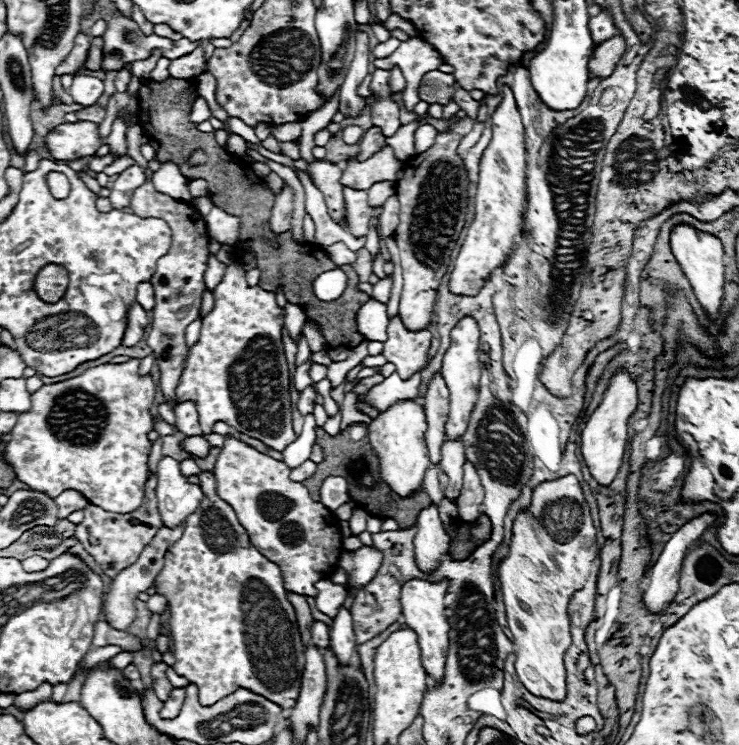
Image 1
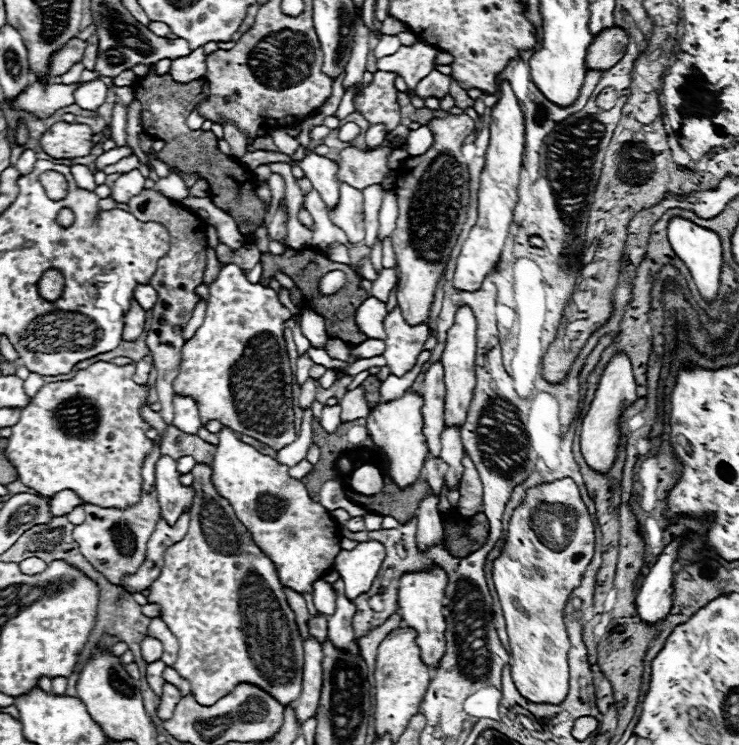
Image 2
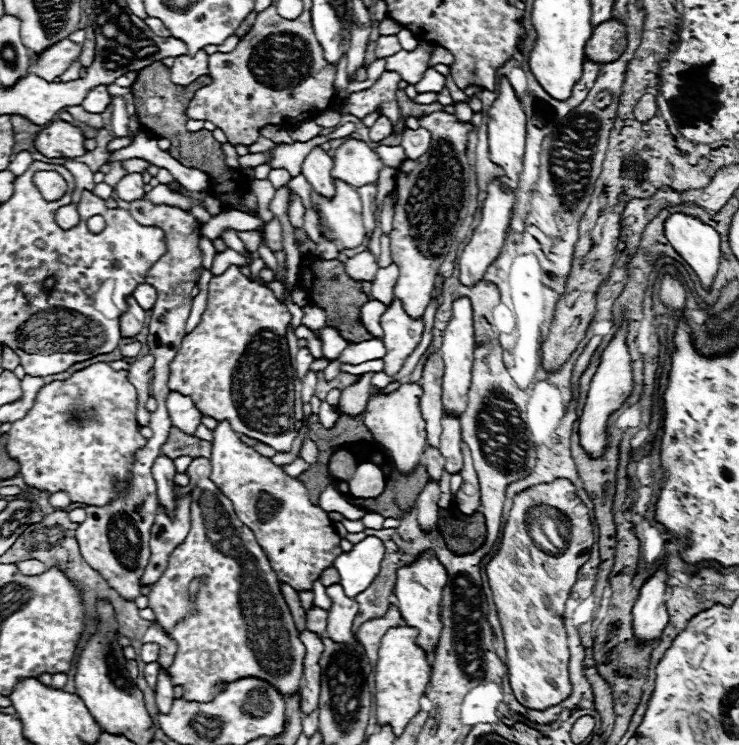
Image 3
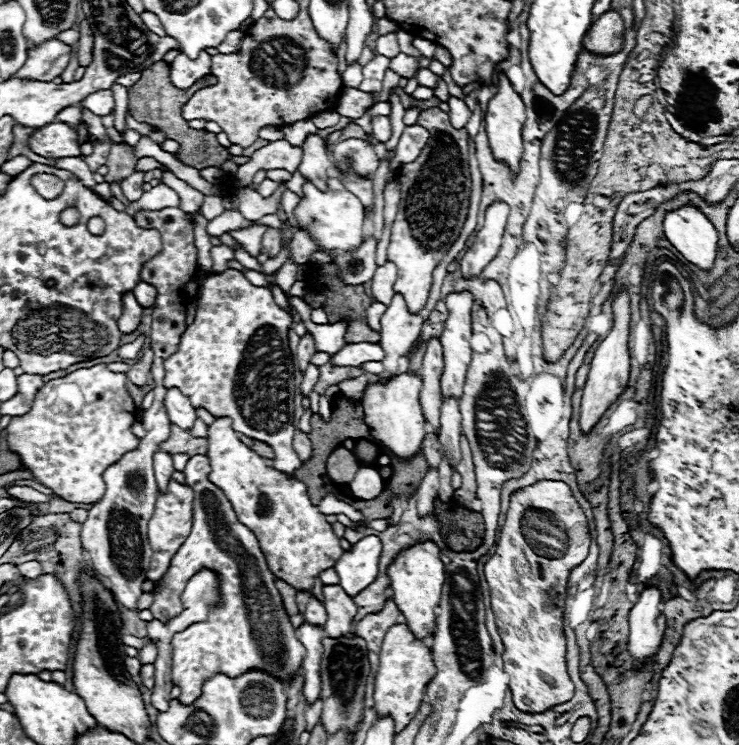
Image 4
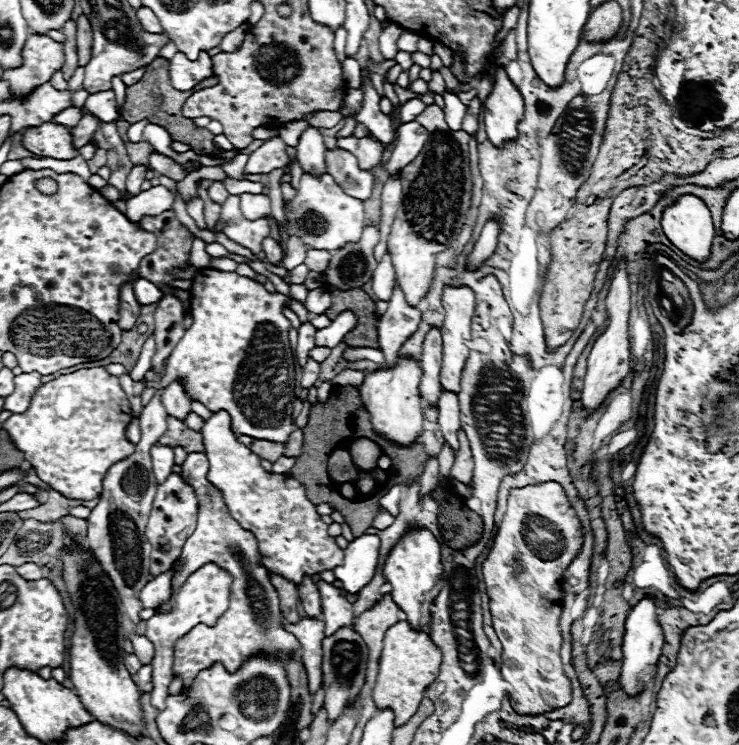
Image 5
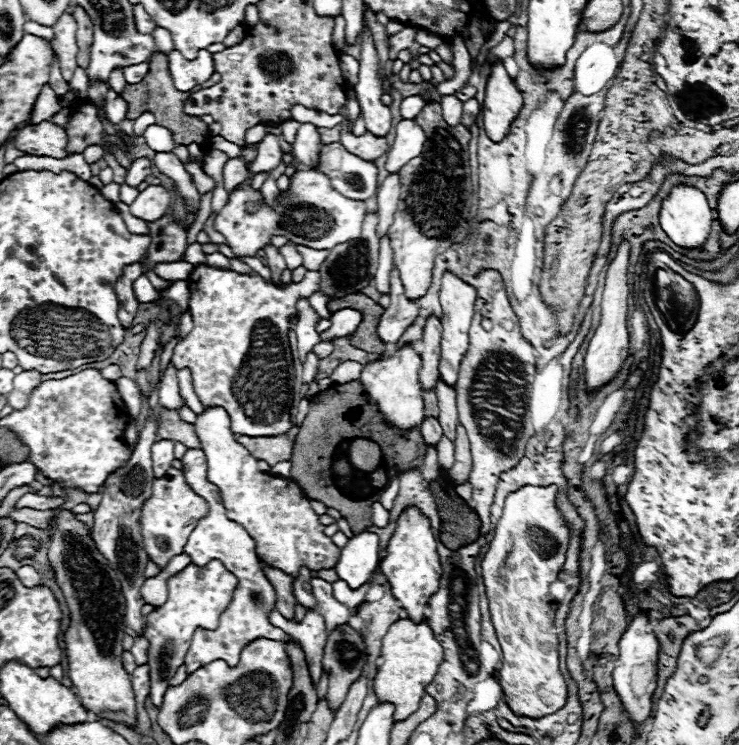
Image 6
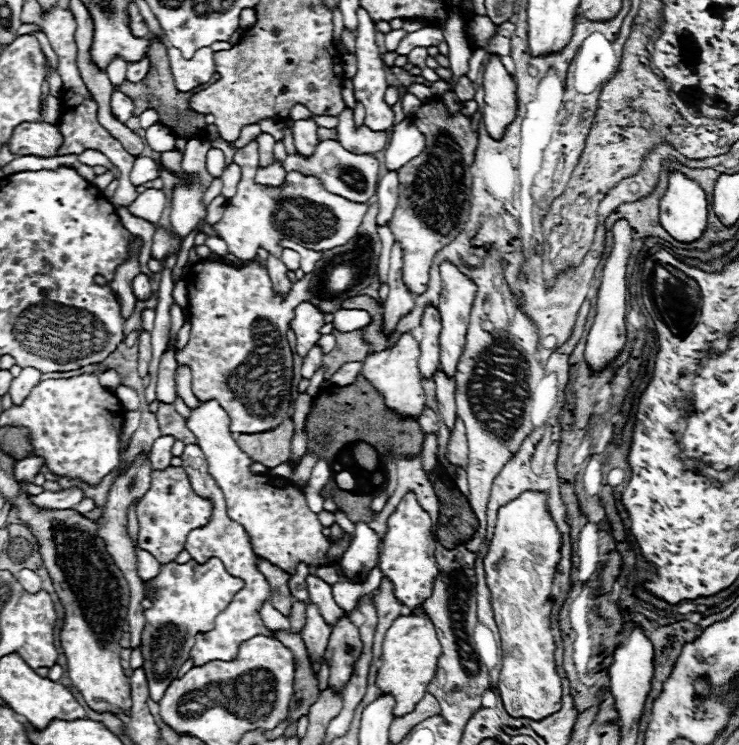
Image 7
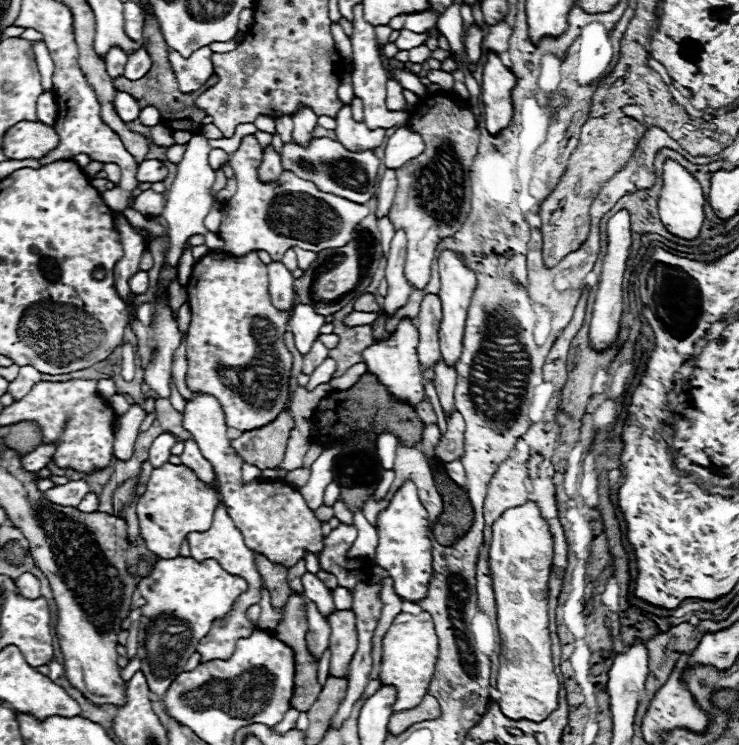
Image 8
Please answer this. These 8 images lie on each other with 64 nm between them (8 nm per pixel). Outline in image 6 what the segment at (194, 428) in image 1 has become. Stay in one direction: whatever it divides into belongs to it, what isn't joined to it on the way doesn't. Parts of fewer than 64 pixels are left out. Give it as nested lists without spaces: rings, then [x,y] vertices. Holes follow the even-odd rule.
[[[172,362],[168,364],[168,368],[164,370],[164,376],[160,380],[160,386],[158,386],[158,400],[164,408],[172,408],[172,410],[178,410],[184,400],[180,398],[180,392],[178,392],[178,380],[176,380],[176,368],[172,366]]]

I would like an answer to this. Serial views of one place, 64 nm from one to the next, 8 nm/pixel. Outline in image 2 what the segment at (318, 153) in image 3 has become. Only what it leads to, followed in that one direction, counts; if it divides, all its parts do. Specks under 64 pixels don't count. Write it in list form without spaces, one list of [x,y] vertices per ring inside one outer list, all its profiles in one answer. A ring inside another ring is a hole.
[[[310,152],[302,162],[300,168],[304,170],[304,176],[312,182],[314,190],[318,190],[318,194],[322,196],[322,200],[326,202],[328,208],[334,208],[338,204],[338,166],[334,160],[320,156],[316,152]]]

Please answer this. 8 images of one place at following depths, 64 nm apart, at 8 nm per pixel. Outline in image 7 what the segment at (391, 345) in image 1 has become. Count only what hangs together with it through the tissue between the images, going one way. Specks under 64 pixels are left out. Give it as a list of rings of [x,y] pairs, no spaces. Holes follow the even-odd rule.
[[[400,242],[392,244],[392,258],[390,258],[390,270],[388,270],[388,298],[382,302],[384,308],[384,334],[390,334],[396,326],[396,322],[408,314],[414,306],[414,294],[406,288],[402,280],[402,246]]]

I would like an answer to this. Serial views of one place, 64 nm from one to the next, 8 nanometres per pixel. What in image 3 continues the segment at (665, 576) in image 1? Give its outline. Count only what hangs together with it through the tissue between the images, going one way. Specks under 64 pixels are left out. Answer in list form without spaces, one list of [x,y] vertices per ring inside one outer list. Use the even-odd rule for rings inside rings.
[[[658,568],[652,578],[644,582],[640,588],[638,600],[632,608],[632,626],[634,626],[634,638],[648,642],[658,640],[664,626],[668,624],[668,612],[666,612],[666,570]]]

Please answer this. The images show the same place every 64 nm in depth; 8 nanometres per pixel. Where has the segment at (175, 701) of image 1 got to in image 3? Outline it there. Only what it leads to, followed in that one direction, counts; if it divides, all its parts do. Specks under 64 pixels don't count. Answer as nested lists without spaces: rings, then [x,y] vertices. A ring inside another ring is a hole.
[[[160,666],[160,672],[158,672],[158,684],[156,684],[156,706],[162,714],[168,714],[170,712],[170,706],[174,702],[174,684],[170,682],[170,676],[168,676],[168,670]]]

